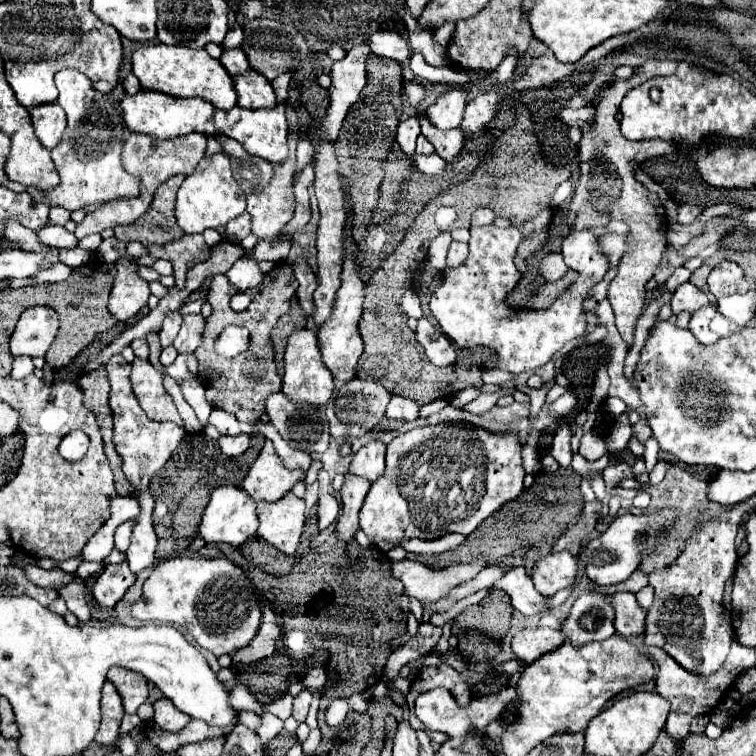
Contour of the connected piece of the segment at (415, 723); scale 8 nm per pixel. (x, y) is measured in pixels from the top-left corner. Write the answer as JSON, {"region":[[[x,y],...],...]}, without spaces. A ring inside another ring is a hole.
{"region":[[[441,665],[441,667],[425,667],[417,679],[413,681],[411,685],[409,695],[407,695],[407,705],[409,705],[410,717],[409,723],[415,731],[426,731],[429,735],[429,739],[433,743],[443,743],[445,739],[449,737],[446,734],[433,733],[433,731],[428,730],[421,721],[414,714],[415,699],[429,691],[429,689],[435,689],[435,687],[445,687],[451,691],[451,695],[455,697],[455,701],[459,705],[467,705],[471,701],[471,691],[469,691],[469,685],[465,681],[465,687],[463,687],[463,675],[447,665]]]}

